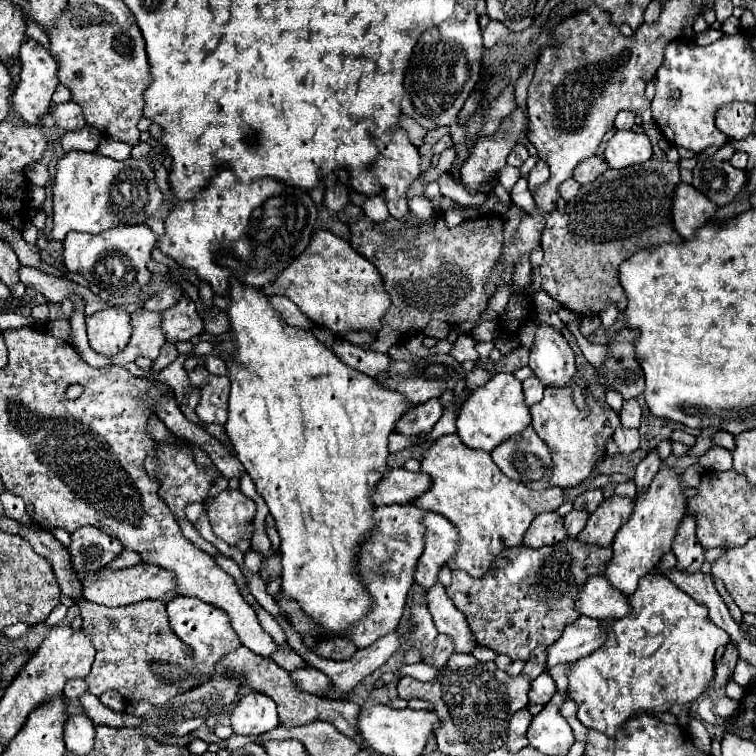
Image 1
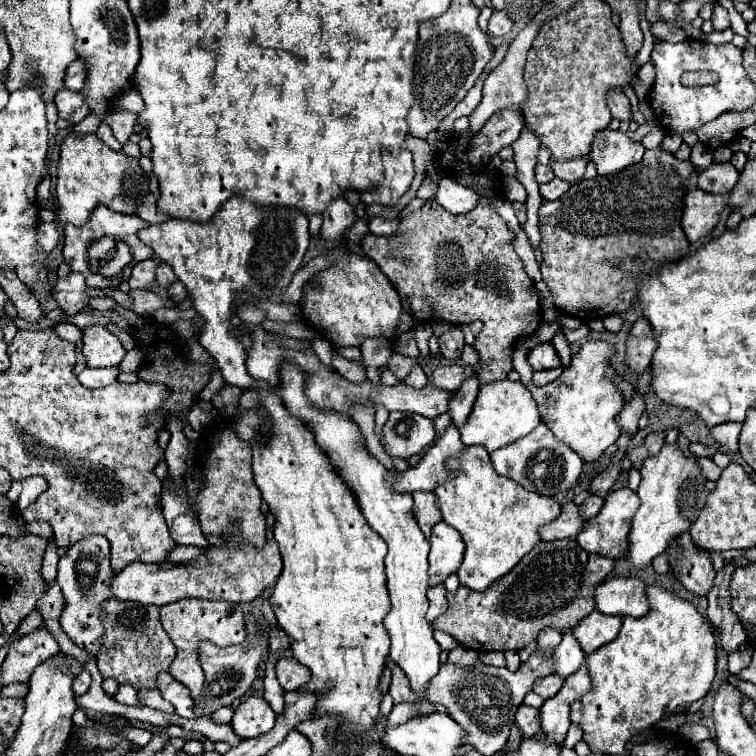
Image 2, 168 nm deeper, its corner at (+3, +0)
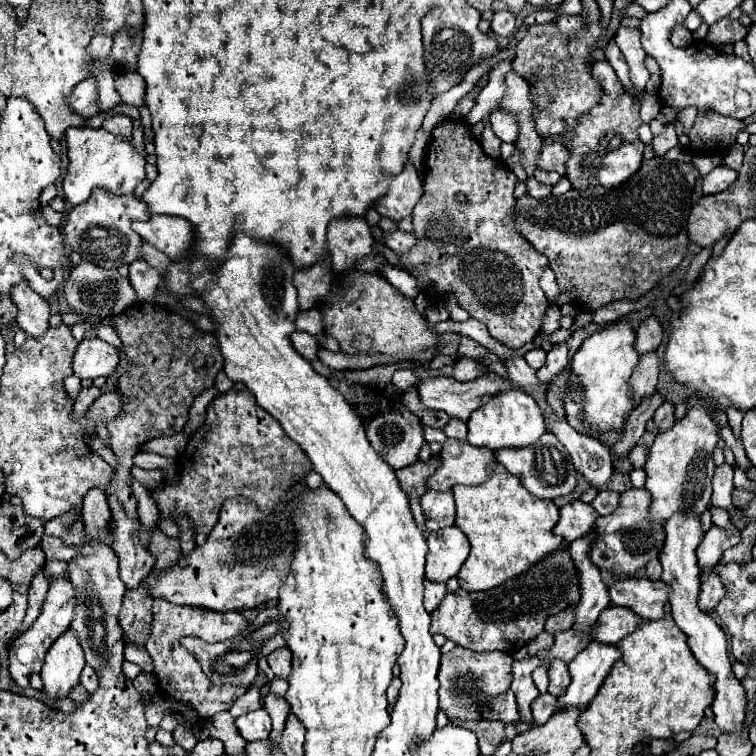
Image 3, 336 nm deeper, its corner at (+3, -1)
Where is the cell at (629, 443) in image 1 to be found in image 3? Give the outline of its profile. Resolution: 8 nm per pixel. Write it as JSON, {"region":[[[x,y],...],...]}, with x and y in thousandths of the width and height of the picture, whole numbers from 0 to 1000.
{"region":[[[856,467],[848,472],[845,483],[837,488],[837,496],[832,501],[835,520],[837,520],[837,538],[845,538],[853,525],[861,525],[866,520],[872,496],[872,475],[866,467]]]}

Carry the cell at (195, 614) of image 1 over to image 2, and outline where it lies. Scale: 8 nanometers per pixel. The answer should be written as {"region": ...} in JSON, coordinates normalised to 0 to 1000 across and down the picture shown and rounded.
{"region":[[[247,791],[247,794],[218,799],[213,804],[213,825],[234,857],[234,868],[224,881],[224,892],[253,913],[255,926],[263,926],[271,902],[269,886],[263,881],[263,860],[261,860],[263,849],[276,847],[290,854],[290,852],[316,852],[324,844],[324,823],[321,823],[319,802],[295,794],[279,796],[279,794]]]}

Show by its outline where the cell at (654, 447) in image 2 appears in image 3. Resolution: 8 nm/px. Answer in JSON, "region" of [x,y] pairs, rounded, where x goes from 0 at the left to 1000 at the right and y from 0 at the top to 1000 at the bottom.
{"region":[[[882,530],[866,544],[864,557],[869,562],[869,573],[880,573],[880,570],[885,570],[890,565],[890,560],[893,560],[890,544],[893,544],[893,538],[888,533],[882,533]]]}

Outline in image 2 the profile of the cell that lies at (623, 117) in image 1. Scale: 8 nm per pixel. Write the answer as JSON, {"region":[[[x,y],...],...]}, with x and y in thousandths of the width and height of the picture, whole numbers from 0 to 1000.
{"region":[[[808,119],[803,124],[803,140],[811,151],[811,156],[816,159],[832,159],[832,151],[835,151],[835,140],[832,140],[832,130],[821,122],[821,119]]]}

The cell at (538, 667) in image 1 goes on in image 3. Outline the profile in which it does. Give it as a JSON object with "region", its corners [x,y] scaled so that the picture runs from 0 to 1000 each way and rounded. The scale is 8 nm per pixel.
{"region":[[[755,808],[755,811],[739,811],[739,813],[724,819],[721,835],[724,835],[726,840],[734,840],[734,837],[739,837],[739,835],[755,832],[755,827],[758,827],[758,808]]]}

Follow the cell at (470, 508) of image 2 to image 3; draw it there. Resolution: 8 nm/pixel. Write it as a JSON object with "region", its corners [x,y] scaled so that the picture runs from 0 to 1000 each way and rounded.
{"region":[[[655,612],[652,618],[655,620],[642,639],[626,644],[599,644],[604,668],[602,694],[618,708],[623,718],[623,731],[604,761],[607,774],[618,782],[652,779],[665,769],[692,758],[726,729],[745,724],[745,713],[729,705],[731,694],[739,689],[739,673],[731,668],[731,663],[710,660],[708,655],[697,652],[689,636],[663,612]]]}

